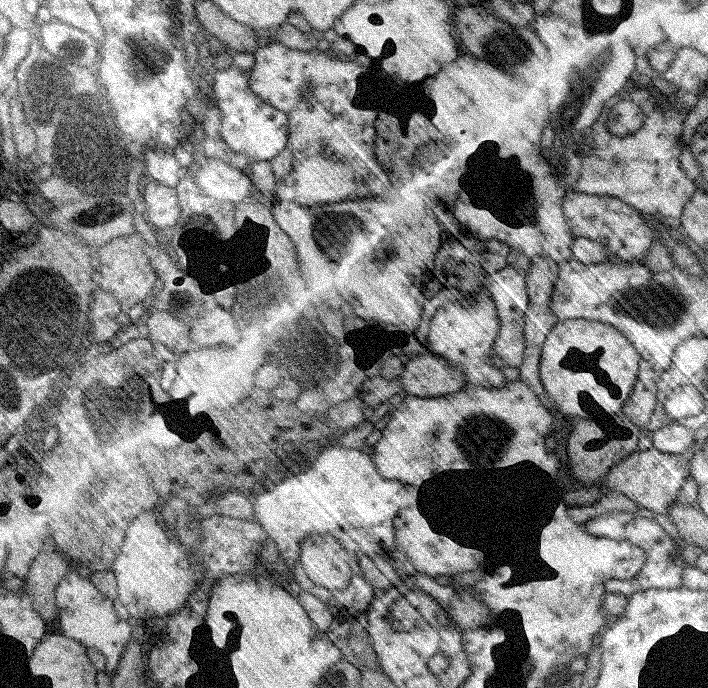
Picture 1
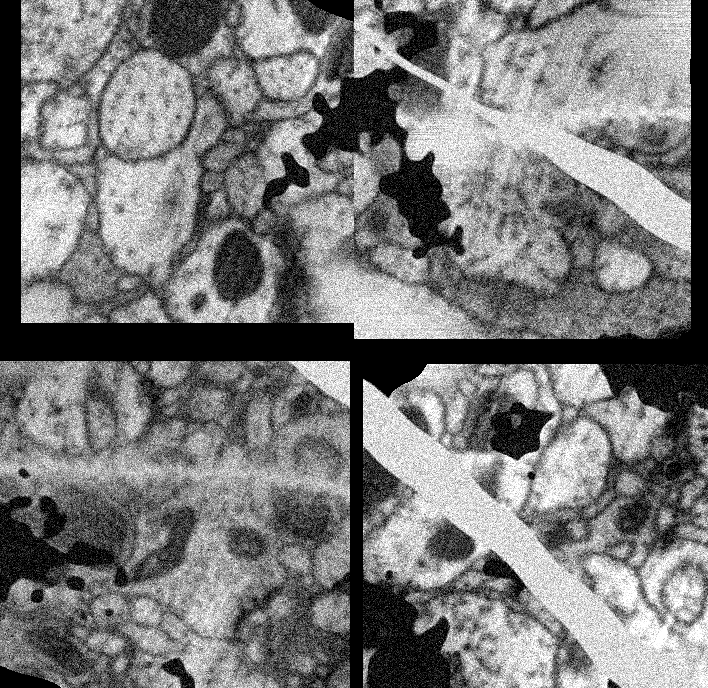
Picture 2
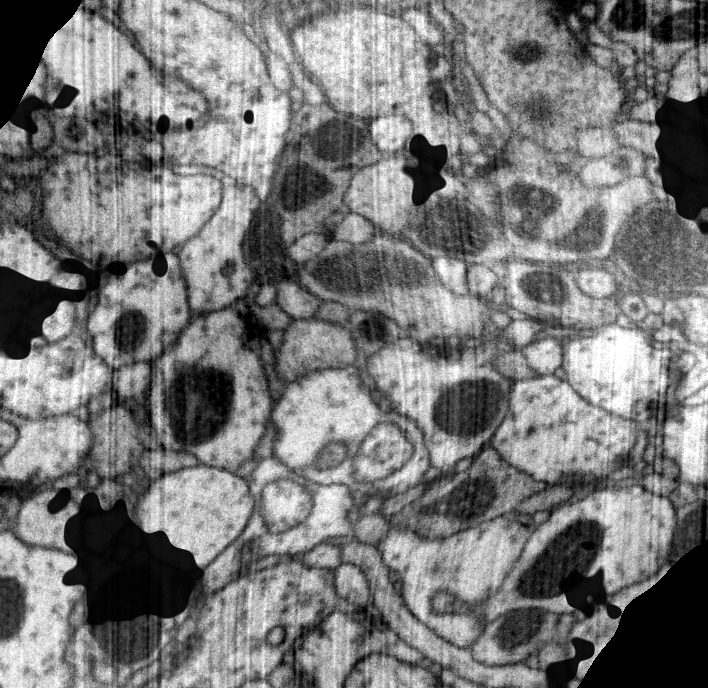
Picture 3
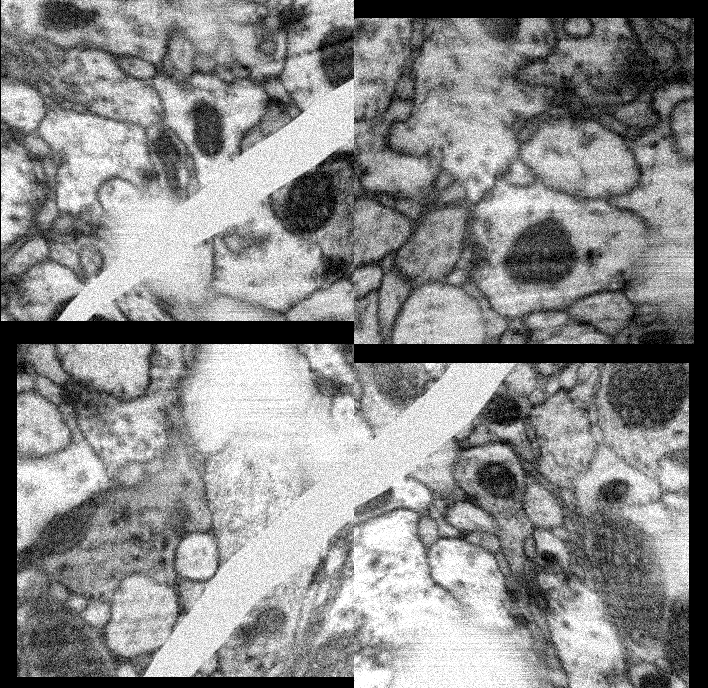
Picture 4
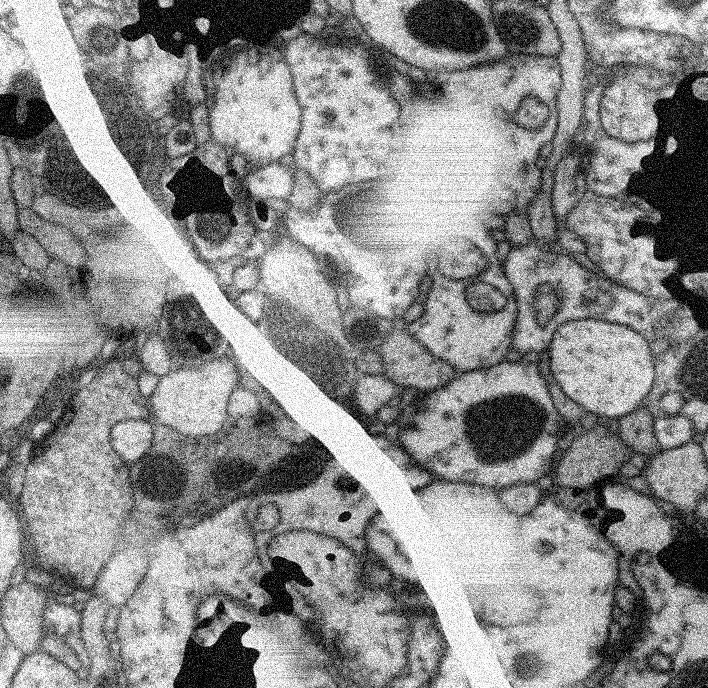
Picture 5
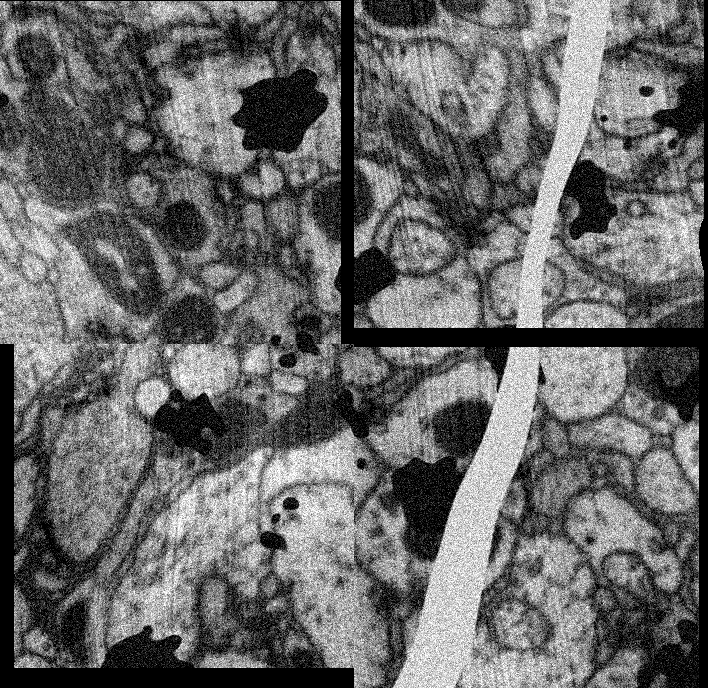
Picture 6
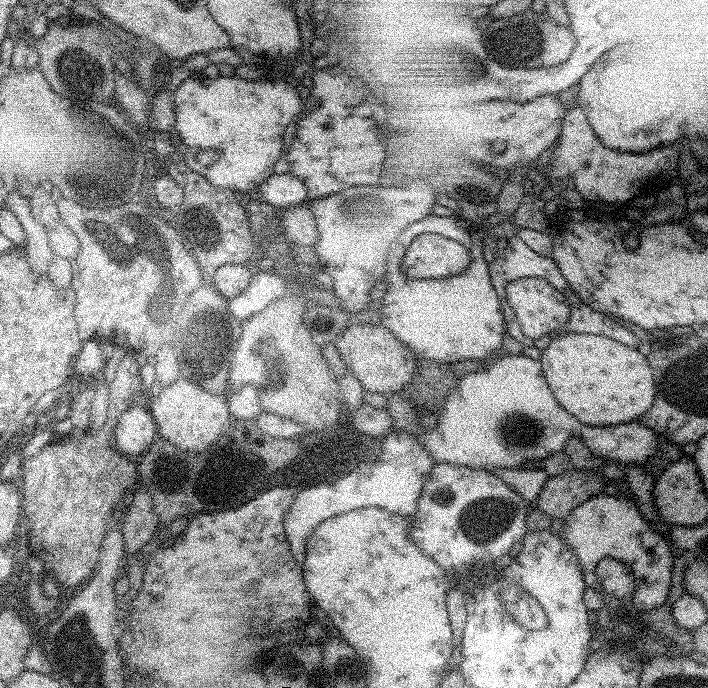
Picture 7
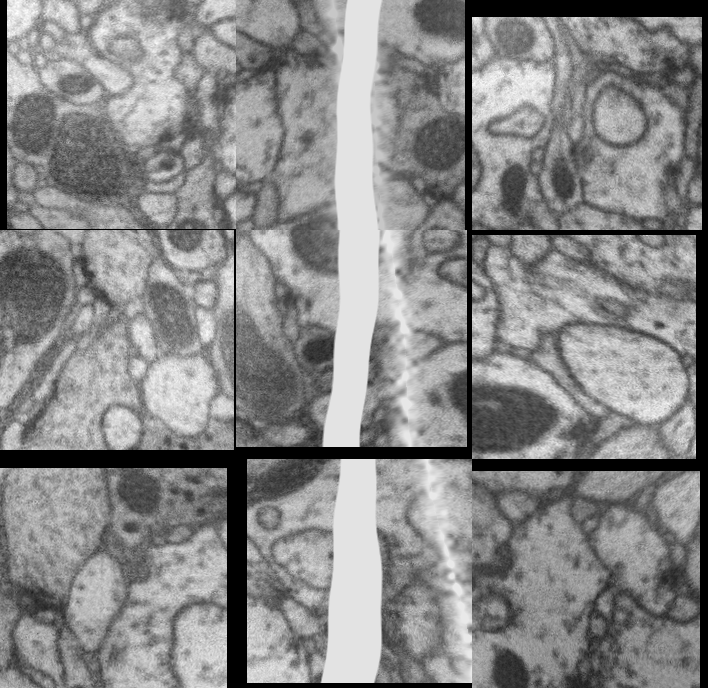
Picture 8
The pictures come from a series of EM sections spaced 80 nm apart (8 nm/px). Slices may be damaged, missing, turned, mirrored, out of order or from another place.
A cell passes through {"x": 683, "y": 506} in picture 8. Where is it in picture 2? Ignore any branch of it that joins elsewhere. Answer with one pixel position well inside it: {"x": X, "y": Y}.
{"x": 285, "y": 78}

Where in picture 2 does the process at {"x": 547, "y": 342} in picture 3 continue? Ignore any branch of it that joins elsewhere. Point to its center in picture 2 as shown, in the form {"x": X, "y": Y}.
{"x": 169, "y": 369}

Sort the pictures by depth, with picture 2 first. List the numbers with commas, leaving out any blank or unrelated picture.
2, 7, 6, 3, 5, 8, 4, 1

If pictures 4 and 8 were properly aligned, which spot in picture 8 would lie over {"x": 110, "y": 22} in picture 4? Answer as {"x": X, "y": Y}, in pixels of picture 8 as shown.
{"x": 621, "y": 301}

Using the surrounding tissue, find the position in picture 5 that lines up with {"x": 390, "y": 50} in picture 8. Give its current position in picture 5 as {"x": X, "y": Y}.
{"x": 388, "y": 54}

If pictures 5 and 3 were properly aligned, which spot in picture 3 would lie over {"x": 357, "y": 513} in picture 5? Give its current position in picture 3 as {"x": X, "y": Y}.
{"x": 198, "y": 262}

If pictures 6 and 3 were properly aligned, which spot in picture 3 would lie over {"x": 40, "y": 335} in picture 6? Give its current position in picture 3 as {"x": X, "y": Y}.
{"x": 519, "y": 96}

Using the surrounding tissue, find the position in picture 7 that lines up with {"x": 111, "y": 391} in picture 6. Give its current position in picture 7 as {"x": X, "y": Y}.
{"x": 94, "y": 421}

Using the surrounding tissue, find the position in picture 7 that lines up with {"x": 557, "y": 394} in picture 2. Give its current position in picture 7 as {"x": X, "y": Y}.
{"x": 572, "y": 80}

